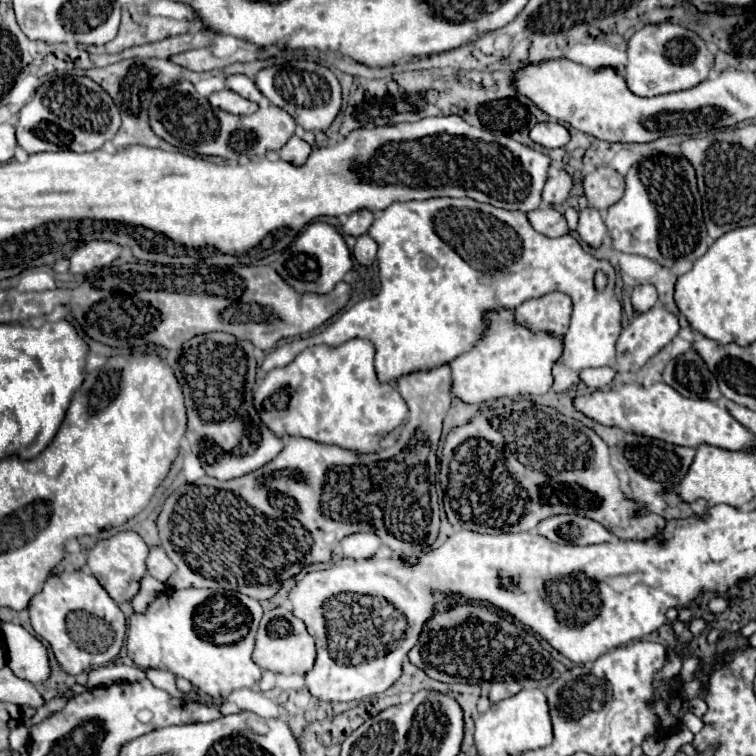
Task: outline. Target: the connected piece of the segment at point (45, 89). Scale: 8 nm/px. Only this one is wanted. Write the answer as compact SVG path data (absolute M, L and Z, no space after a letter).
M62 76L42 84L34 98L18 112L16 142L28 154L46 150L92 152L102 148L106 140L112 140L118 128L120 112L96 82L86 76Z

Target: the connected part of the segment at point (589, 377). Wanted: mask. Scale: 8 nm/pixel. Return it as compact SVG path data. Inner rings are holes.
M600 366L600 368L586 368L584 372L580 372L582 382L592 388L592 390L602 390L612 386L614 378L616 378L616 370L610 366Z

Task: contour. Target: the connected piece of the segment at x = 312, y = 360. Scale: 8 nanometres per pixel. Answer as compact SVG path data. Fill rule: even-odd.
M350 340L340 348L306 348L288 366L268 372L254 390L254 408L278 438L304 436L356 452L378 450L378 440L400 426L408 414L400 392L376 380L374 348L368 340Z

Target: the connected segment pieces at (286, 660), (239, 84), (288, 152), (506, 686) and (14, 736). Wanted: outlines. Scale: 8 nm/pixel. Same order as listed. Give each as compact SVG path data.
M274 608L264 614L258 636L256 636L256 648L252 654L252 660L260 664L266 670L280 672L280 674L306 674L312 670L316 660L316 644L314 638L308 634L304 622L296 618L286 608Z
M244 74L228 76L228 78L226 78L226 86L228 86L230 90L234 90L236 94L244 96L246 100L260 102L260 98L262 98L262 94L260 94L260 90L256 88L254 80L250 80L250 78L248 78L248 76L244 76Z
M292 136L292 138L280 148L280 158L286 160L286 162L292 162L292 164L296 164L296 166L300 166L300 164L306 162L306 158L310 156L310 152L312 152L312 148L310 148L308 142L304 142L304 140L298 138L298 136Z
M494 682L492 688L490 688L490 702L500 702L504 698L510 698L514 696L516 692L520 690L520 684L518 682Z
M16 726L12 732L10 732L10 750L20 750L22 746L26 746L28 744L28 740L30 740L30 734L28 734L28 730L24 728L24 726Z

